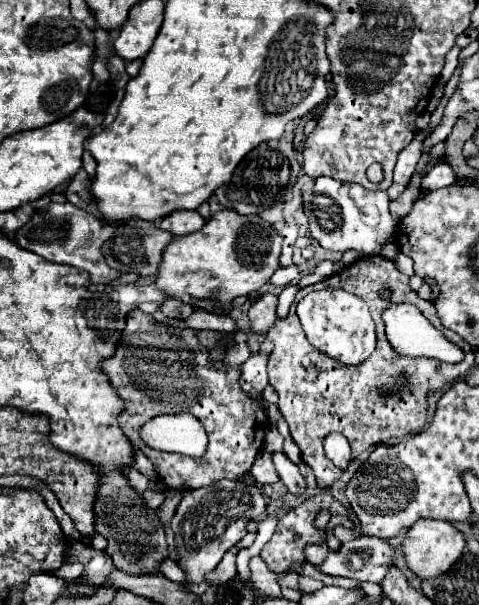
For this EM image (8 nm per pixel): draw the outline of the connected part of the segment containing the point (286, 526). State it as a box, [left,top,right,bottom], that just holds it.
[259,494,355,574]

